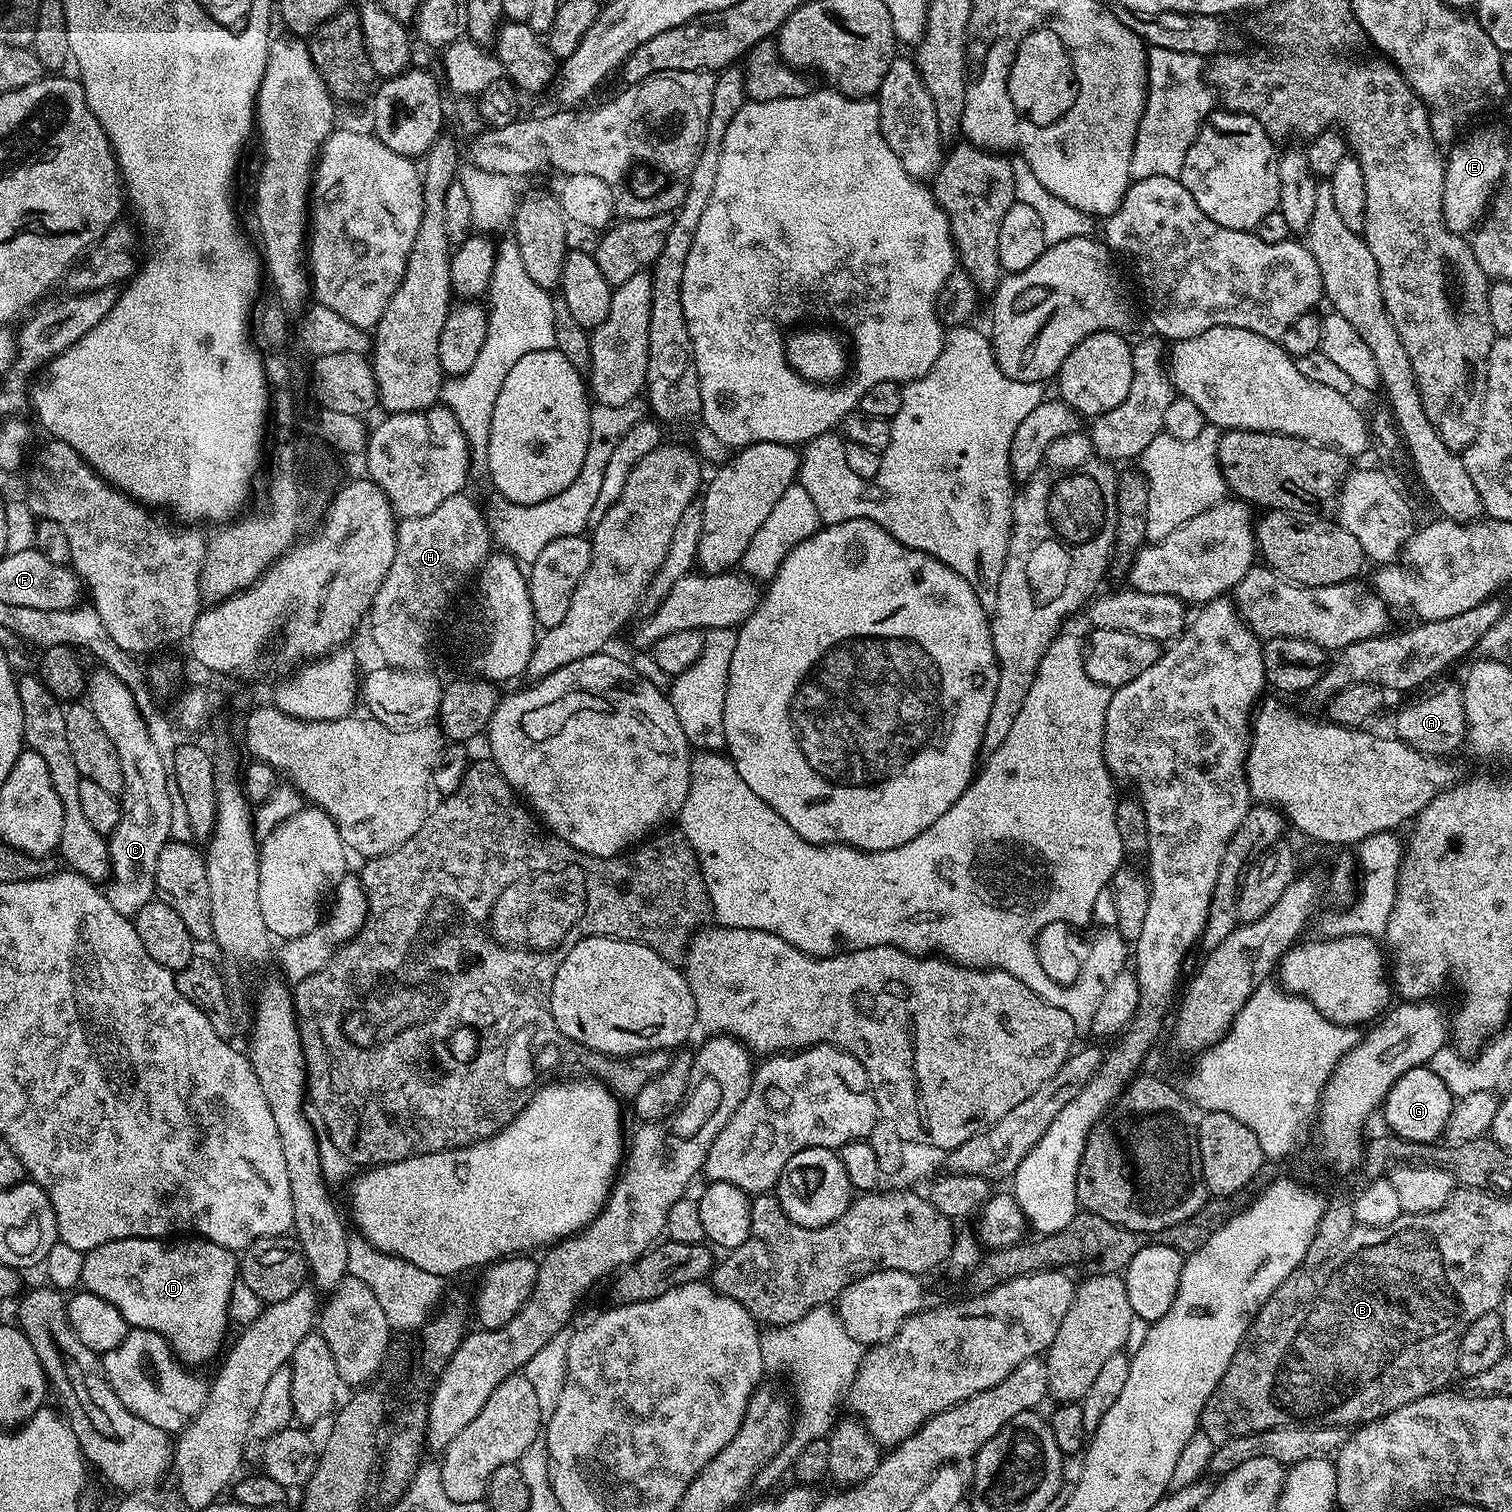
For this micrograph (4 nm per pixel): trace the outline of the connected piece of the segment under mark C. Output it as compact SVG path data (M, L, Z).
M96 670L87 677L86 703L94 718L98 718L98 726L106 730L106 738L114 742L122 766L121 814L118 826L107 837L110 879L106 884L106 895L118 914L132 918L156 896L154 870L158 866L158 854L170 843L170 794L166 791L166 778L170 773L162 766L161 755L135 706L134 694L114 674Z

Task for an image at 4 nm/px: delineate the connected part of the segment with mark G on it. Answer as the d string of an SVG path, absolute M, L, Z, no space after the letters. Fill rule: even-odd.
M1425 1066L1406 1070L1406 1074L1402 1074L1394 1086L1390 1086L1382 1105L1382 1113L1388 1123L1387 1131L1393 1136L1400 1136L1410 1142L1430 1143L1443 1137L1453 1103L1454 1097L1446 1082L1442 1082L1442 1078L1438 1078L1430 1066Z

